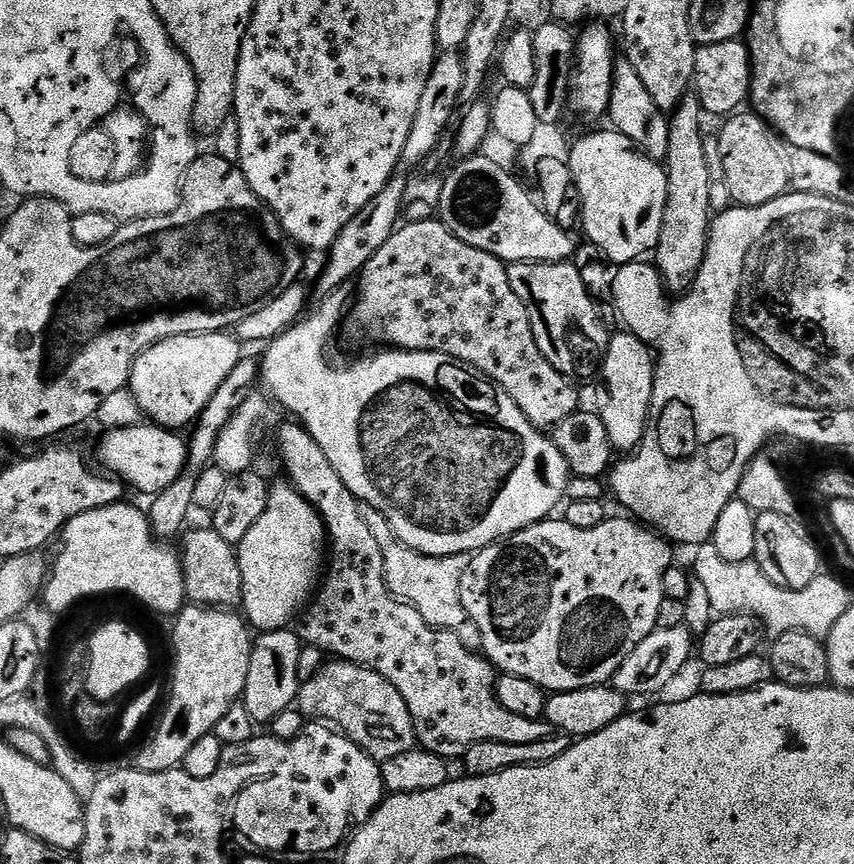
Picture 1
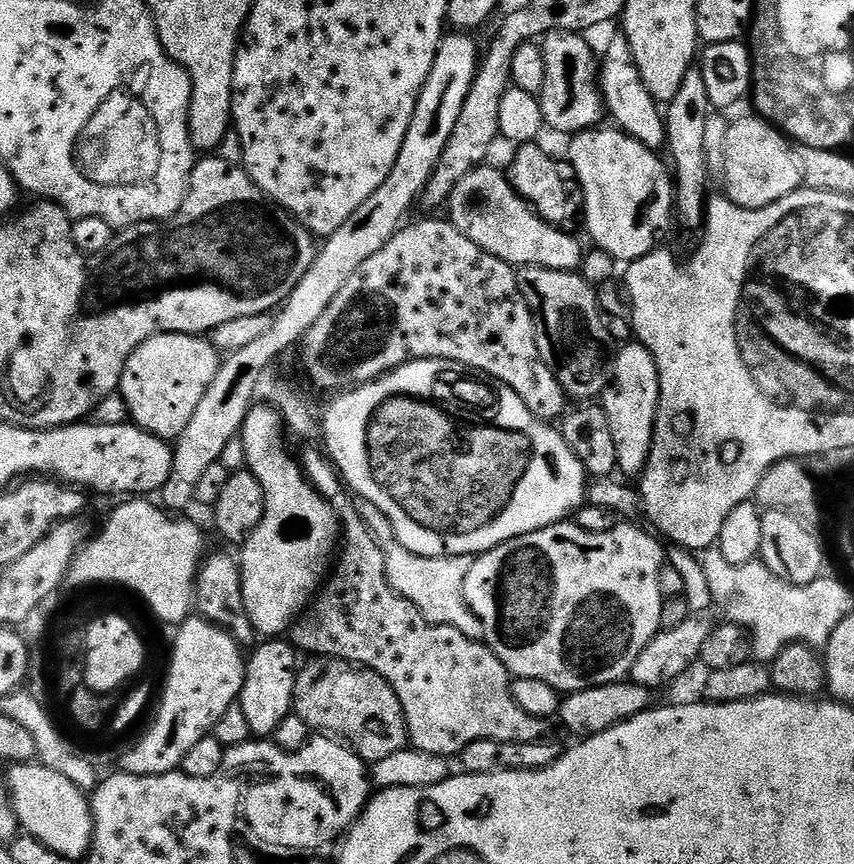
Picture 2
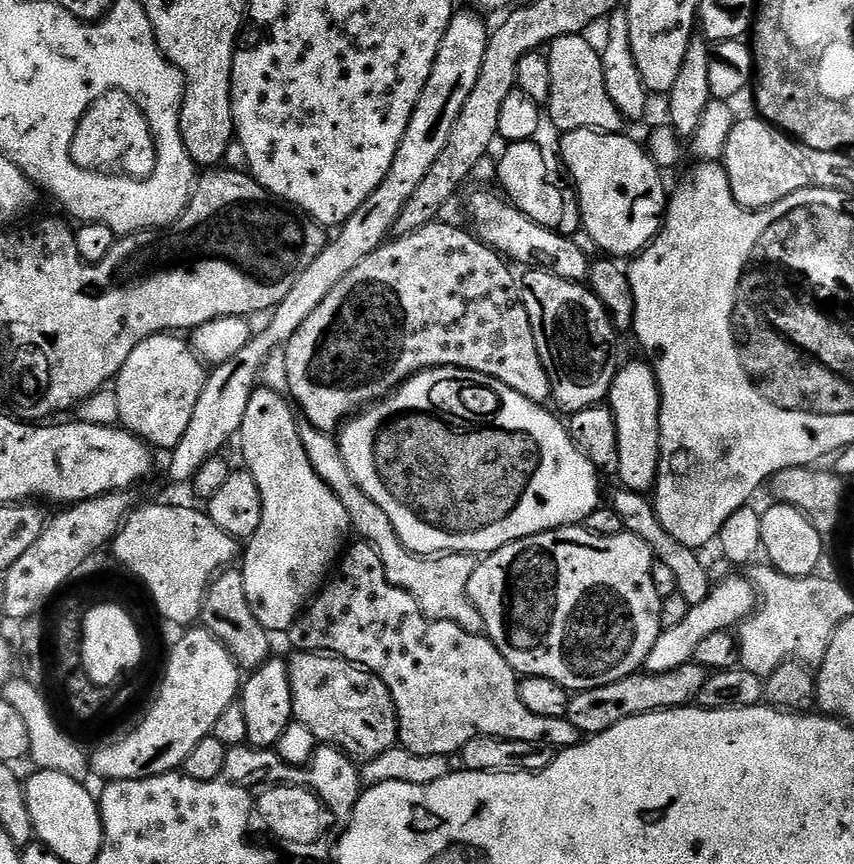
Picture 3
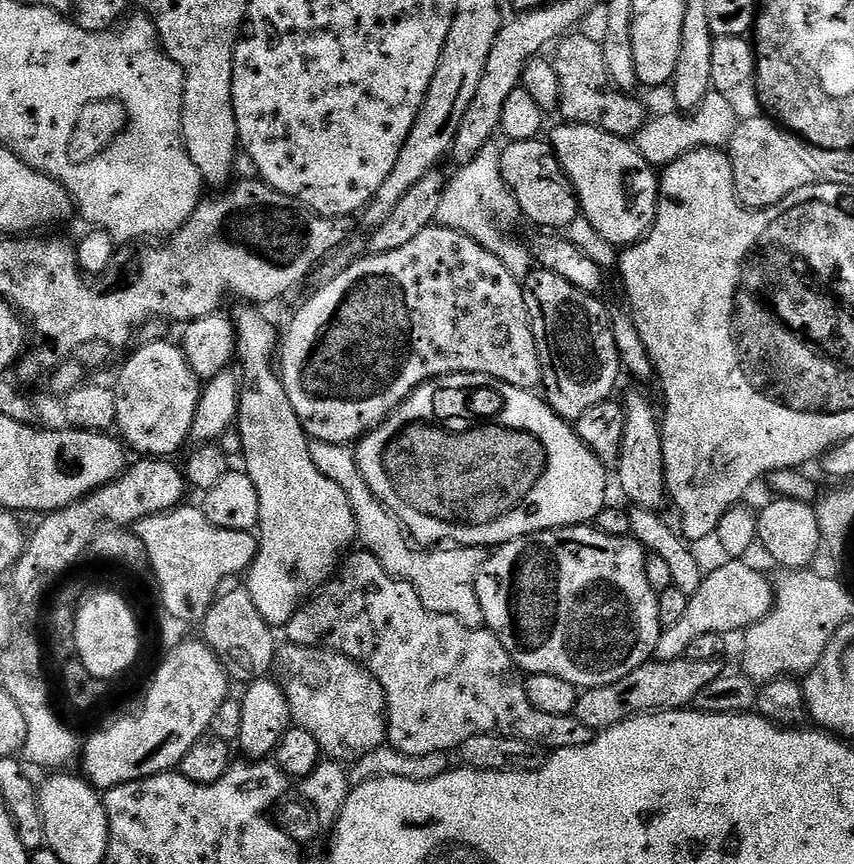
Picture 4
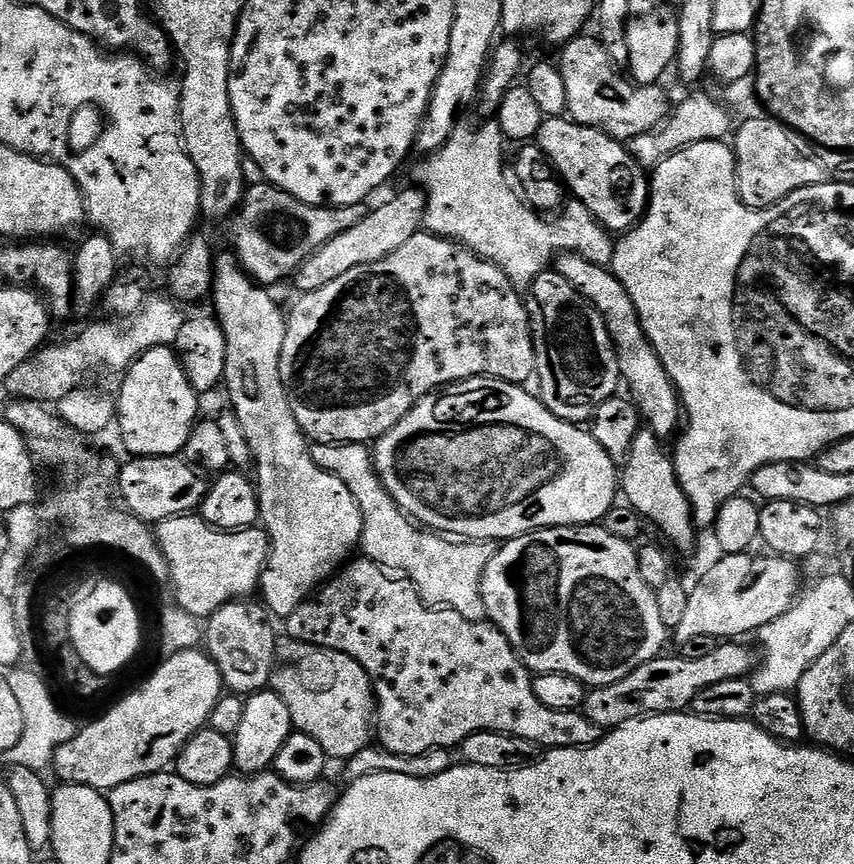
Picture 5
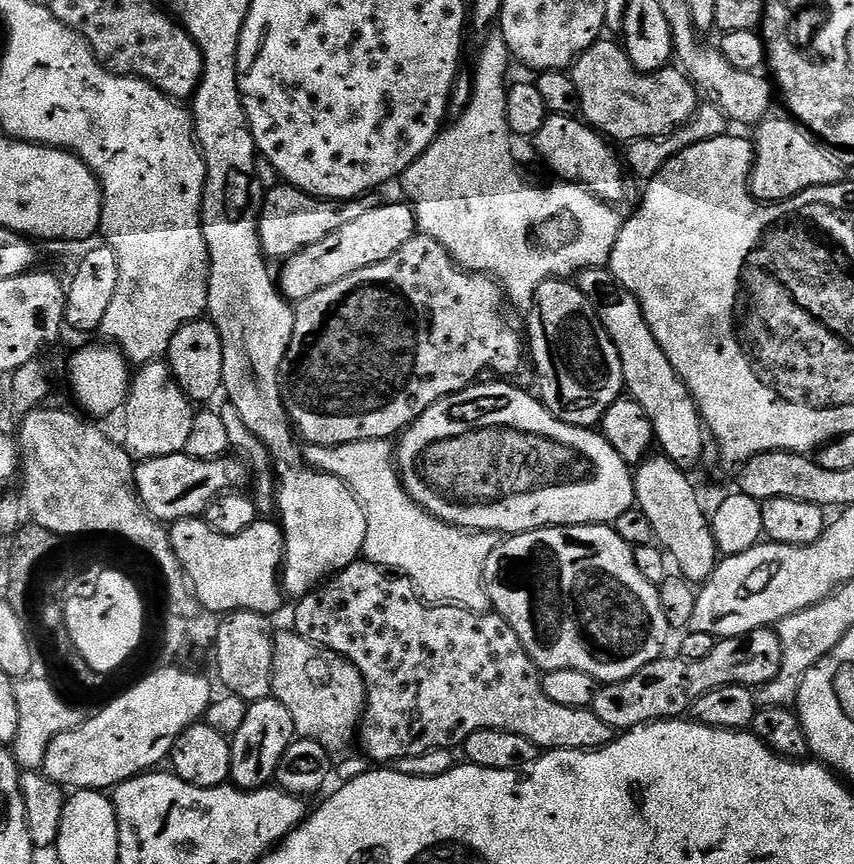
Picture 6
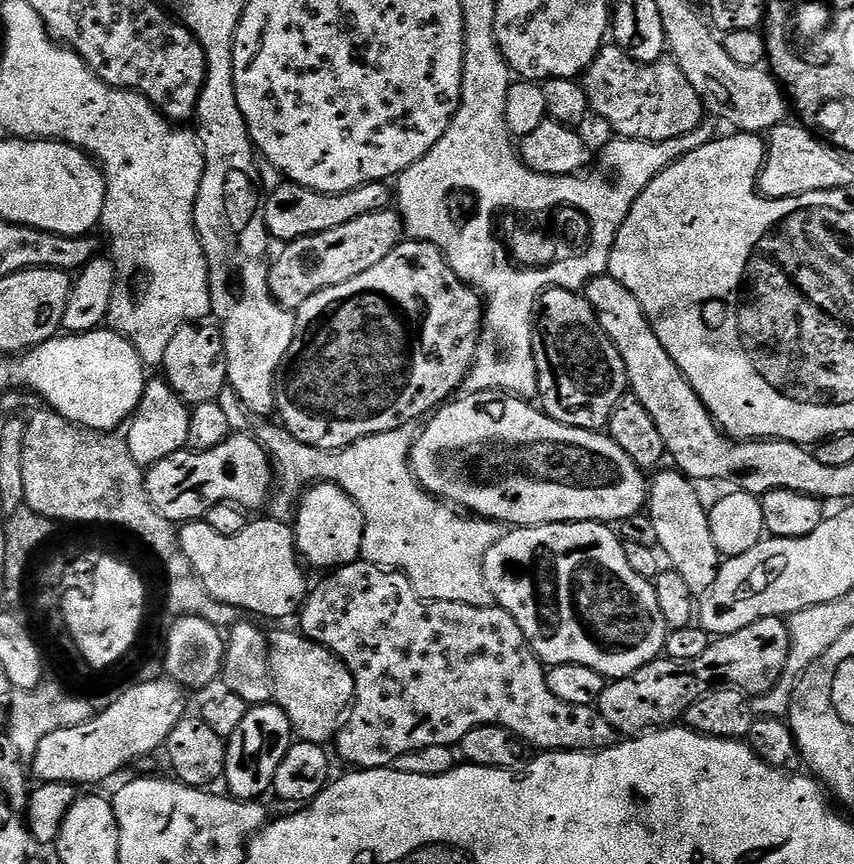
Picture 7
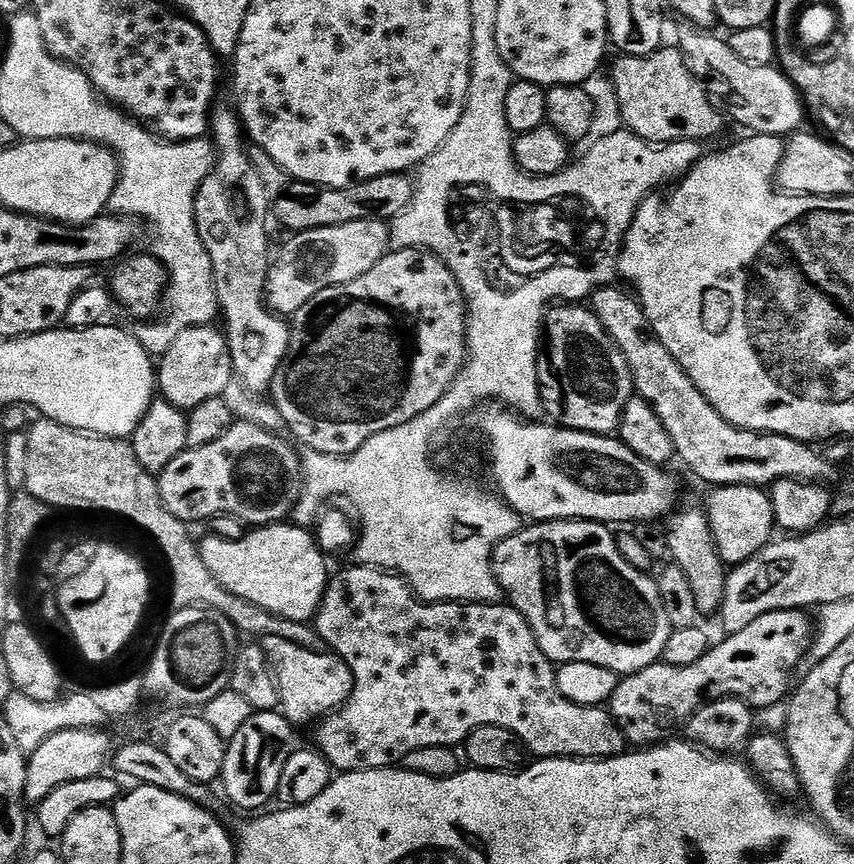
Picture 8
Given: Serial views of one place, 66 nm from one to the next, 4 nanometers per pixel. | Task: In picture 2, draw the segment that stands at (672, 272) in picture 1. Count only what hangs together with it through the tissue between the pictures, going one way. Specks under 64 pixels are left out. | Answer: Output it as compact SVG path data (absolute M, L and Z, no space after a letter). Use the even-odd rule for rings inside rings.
M694 66L682 80L678 94L666 106L664 138L667 159L674 173L674 216L684 228L699 229L704 223L706 205L710 199L708 175L710 169L706 158L706 126L714 115L710 102L710 93L706 91L706 81L702 78L699 67Z

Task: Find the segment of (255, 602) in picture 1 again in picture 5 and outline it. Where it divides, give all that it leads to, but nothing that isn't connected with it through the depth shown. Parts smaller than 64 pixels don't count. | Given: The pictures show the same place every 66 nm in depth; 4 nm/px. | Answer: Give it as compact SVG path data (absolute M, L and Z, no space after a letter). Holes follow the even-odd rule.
M217 255L214 260L214 283L210 293L210 300L216 303L214 315L220 321L222 330L226 334L226 370L224 371L223 387L228 388L228 396L232 399L232 408L236 411L236 420L240 423L240 432L244 435L244 440L248 443L248 448L252 451L252 460L256 463L256 476L254 475L254 483L256 492L260 495L260 524L265 532L268 533L270 547L268 549L268 567L260 575L260 586L258 589L259 595L262 597L262 603L273 617L280 616L286 618L290 614L294 614L294 610L298 610L298 606L302 606L302 602L313 595L325 582L332 579L337 572L340 571L342 565L353 555L352 547L355 549L360 542L360 535L364 529L364 515L358 506L358 502L354 498L354 494L350 494L350 490L346 486L346 482L342 482L342 478L338 478L334 474L330 474L326 470L322 470L314 462L310 441L305 436L302 426L298 426L298 418L294 418L294 410L290 410L290 398L286 394L286 386L282 382L282 370L280 369L280 359L282 358L282 342L286 342L286 326L288 321L285 313L280 313L280 308L276 305L276 300L271 296L267 287L261 286L252 279L245 271L240 260L235 255L220 256Z

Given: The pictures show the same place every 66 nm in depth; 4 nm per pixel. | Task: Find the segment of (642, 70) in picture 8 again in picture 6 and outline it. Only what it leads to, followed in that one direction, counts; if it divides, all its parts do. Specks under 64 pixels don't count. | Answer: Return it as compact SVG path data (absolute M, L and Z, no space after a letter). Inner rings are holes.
M607 38L594 42L570 69L578 92L579 115L609 141L655 140L675 133L698 108L698 93L679 67L639 72L619 43Z

